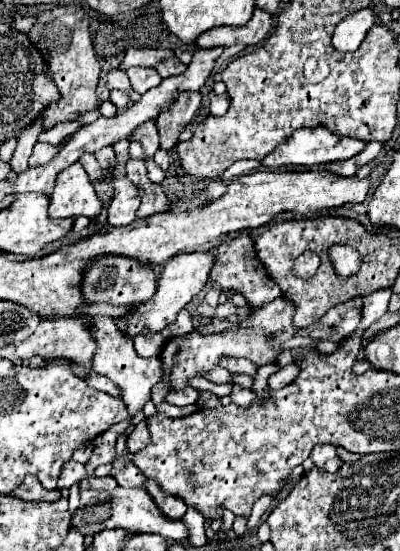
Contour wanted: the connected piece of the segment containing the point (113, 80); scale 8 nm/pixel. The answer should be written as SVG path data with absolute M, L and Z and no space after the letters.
M114 69L114 71L108 73L108 81L106 81L106 85L108 85L110 89L120 89L120 91L128 93L130 103L132 103L132 99L138 97L138 93L134 93L134 89L130 89L130 81L128 81L126 73L120 71L120 69Z

